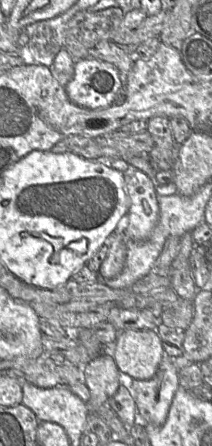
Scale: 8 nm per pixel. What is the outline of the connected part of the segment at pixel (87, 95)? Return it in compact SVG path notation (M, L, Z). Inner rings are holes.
M95 58L74 63L74 74L65 86L69 99L84 108L101 109L113 104L122 77L112 64Z

